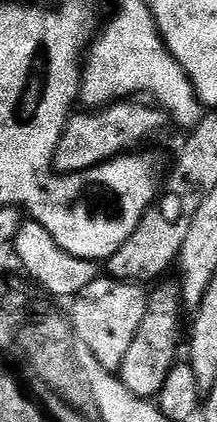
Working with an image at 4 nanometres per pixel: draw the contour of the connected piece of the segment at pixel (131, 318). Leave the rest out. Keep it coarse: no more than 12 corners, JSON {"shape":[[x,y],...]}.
{"shape":[[98,276],[71,300],[76,341],[120,371],[146,287]]}

